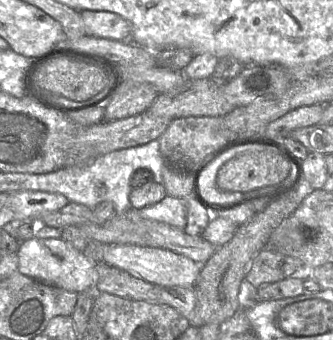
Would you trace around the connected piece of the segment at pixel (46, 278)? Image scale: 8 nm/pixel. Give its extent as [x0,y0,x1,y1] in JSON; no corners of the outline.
[17,238,98,293]

